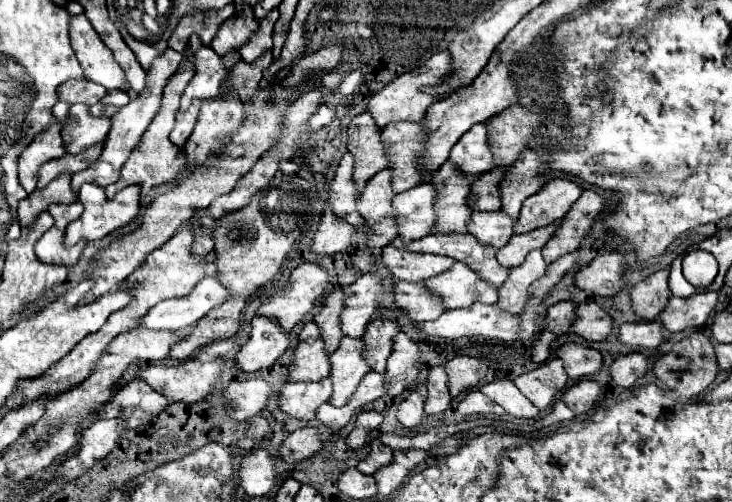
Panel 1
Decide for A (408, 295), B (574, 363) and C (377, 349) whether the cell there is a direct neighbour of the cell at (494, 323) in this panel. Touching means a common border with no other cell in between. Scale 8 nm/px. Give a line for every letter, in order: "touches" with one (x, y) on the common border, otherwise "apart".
A: touches (430, 320)
B: apart
C: apart

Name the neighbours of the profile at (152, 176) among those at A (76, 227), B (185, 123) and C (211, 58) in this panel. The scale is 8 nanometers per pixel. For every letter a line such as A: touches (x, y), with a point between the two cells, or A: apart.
A: touches (121, 190)
B: touches (172, 130)
C: touches (186, 86)

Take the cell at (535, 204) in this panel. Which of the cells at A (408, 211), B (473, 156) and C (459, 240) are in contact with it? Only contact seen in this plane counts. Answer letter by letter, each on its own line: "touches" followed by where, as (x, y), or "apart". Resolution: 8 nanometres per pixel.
A: apart
B: apart
C: apart

